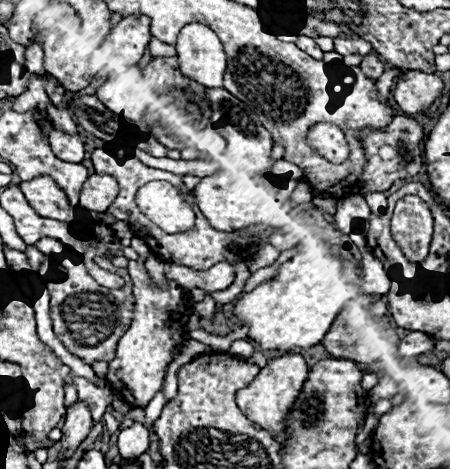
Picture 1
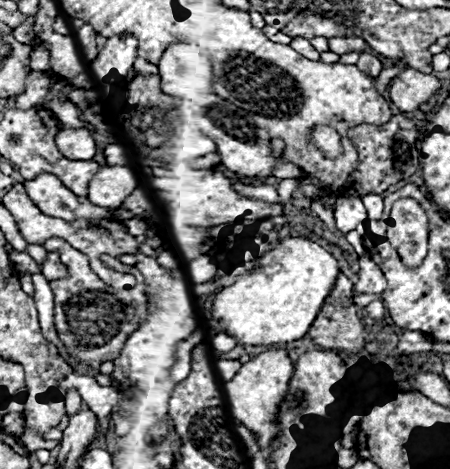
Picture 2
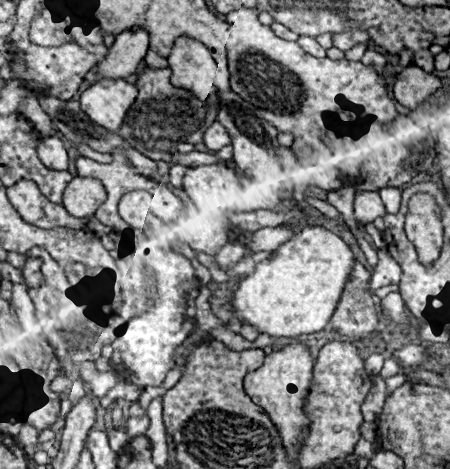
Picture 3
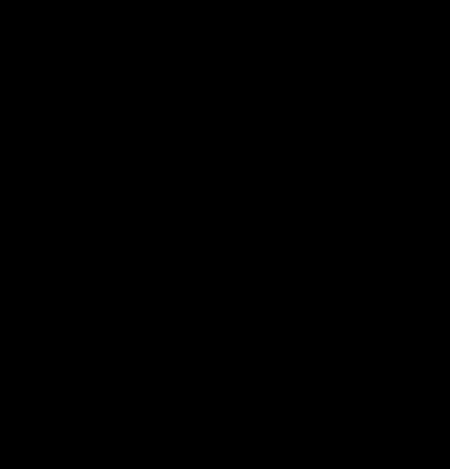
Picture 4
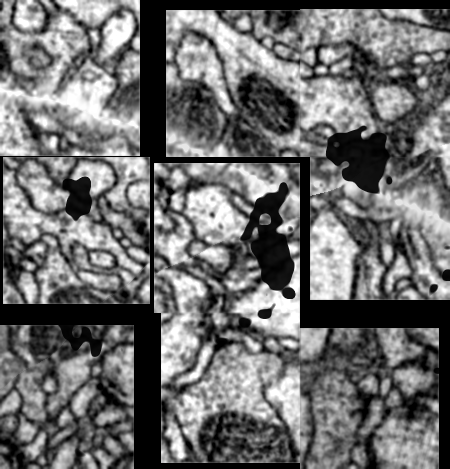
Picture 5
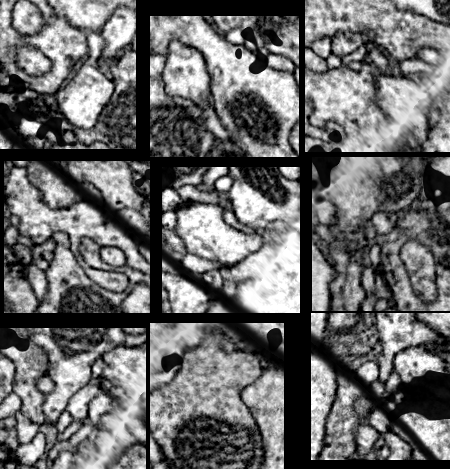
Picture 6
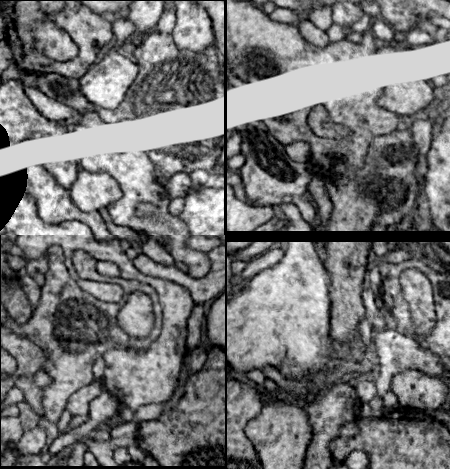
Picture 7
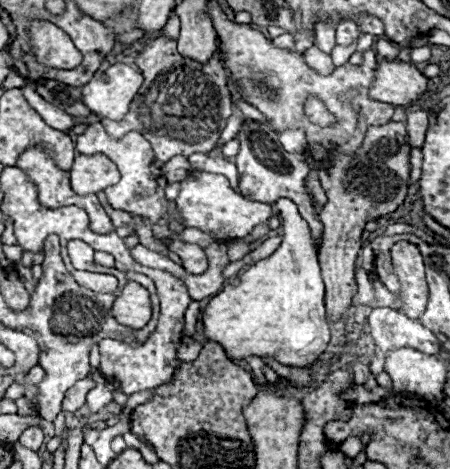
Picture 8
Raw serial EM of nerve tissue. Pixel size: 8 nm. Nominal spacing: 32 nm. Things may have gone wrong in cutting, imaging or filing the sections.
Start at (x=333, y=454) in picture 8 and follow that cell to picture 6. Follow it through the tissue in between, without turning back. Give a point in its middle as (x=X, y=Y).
(x=366, y=437)

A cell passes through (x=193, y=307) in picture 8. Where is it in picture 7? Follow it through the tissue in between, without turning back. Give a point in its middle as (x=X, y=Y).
(x=194, y=332)

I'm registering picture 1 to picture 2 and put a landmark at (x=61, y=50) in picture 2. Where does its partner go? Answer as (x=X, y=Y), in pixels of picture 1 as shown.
(x=54, y=51)

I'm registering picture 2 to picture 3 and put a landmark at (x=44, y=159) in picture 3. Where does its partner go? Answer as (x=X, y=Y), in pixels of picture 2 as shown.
(x=66, y=149)

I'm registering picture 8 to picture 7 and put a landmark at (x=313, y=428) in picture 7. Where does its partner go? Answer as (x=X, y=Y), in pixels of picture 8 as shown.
(x=309, y=413)

